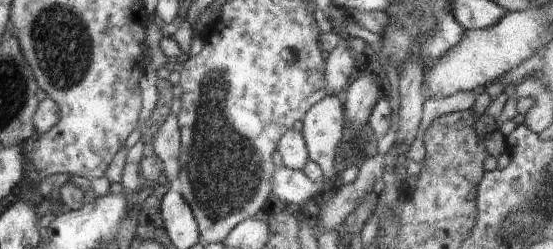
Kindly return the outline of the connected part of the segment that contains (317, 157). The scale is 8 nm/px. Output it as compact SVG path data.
M327 96L318 101L302 119L300 131L304 137L309 159L320 166L324 182L335 184L339 169L337 155L344 133L344 113L341 96Z

